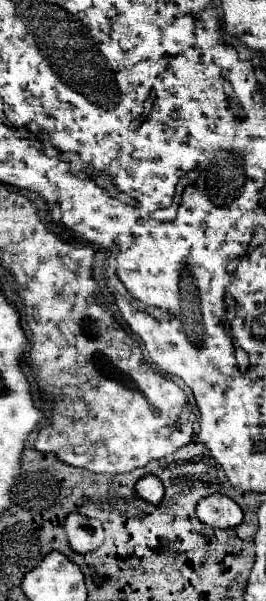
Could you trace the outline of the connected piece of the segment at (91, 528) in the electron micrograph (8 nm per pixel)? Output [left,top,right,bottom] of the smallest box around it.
[65,512,103,554]

